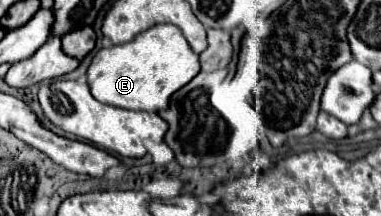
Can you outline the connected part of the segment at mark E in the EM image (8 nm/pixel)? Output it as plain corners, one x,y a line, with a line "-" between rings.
155,25
155,29
147,29
147,33
141,33
135,41
127,45
113,45
99,49
87,69
87,79
91,93
101,103
121,109
159,113
169,107
171,95
177,93
181,87
185,87
197,73
199,73
199,55
191,53
191,47
187,45
185,37
181,37
179,29
175,25

